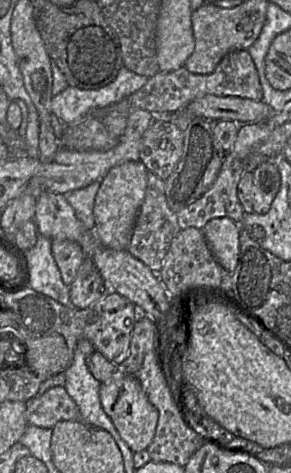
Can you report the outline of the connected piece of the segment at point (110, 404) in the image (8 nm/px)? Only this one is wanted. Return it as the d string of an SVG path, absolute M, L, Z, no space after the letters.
M118 369L110 380L101 383L99 396L103 410L132 452L147 449L155 435L159 414L149 402L140 382Z

